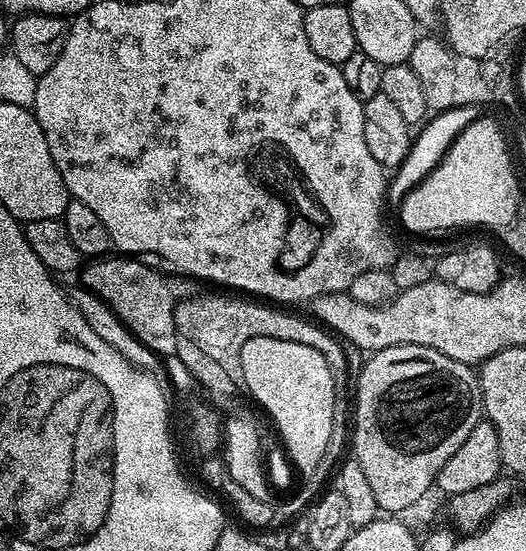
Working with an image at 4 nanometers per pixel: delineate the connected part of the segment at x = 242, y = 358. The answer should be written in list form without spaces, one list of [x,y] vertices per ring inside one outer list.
[[[258,337],[249,339],[249,343],[241,347],[237,369],[240,374],[243,372],[245,388],[259,393],[259,401],[275,413],[275,421],[279,421],[279,429],[283,429],[295,461],[299,461],[303,469],[318,470],[331,445],[337,418],[337,379],[329,371],[329,363],[325,363],[321,351],[305,343]]]

